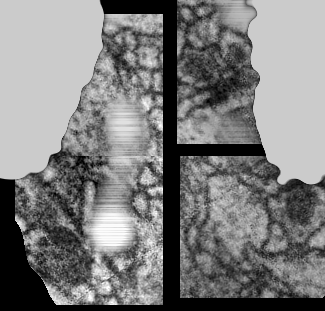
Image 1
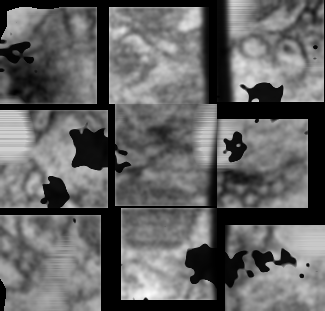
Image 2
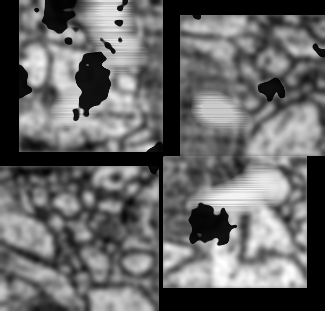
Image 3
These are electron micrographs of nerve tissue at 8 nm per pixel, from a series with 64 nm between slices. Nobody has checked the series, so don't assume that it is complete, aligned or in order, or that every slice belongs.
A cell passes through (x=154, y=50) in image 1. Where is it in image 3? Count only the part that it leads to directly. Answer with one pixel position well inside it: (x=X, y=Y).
(x=39, y=197)

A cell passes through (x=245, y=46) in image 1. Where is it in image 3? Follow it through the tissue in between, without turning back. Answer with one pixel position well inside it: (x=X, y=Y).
(x=96, y=264)

